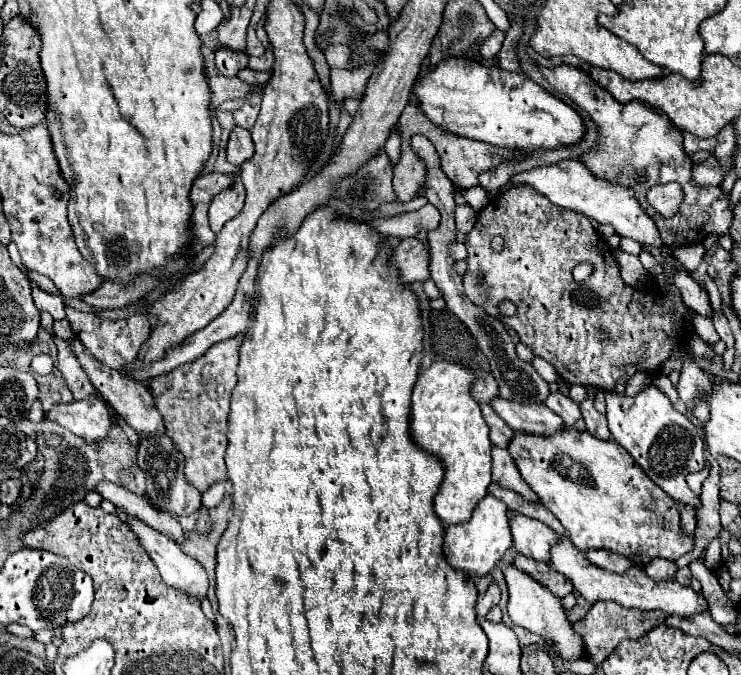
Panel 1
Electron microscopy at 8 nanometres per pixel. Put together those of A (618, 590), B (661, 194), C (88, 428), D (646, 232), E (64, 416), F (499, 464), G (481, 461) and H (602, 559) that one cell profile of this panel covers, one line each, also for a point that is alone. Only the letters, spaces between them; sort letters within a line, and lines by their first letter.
A
B
C E
D
F
G
H

